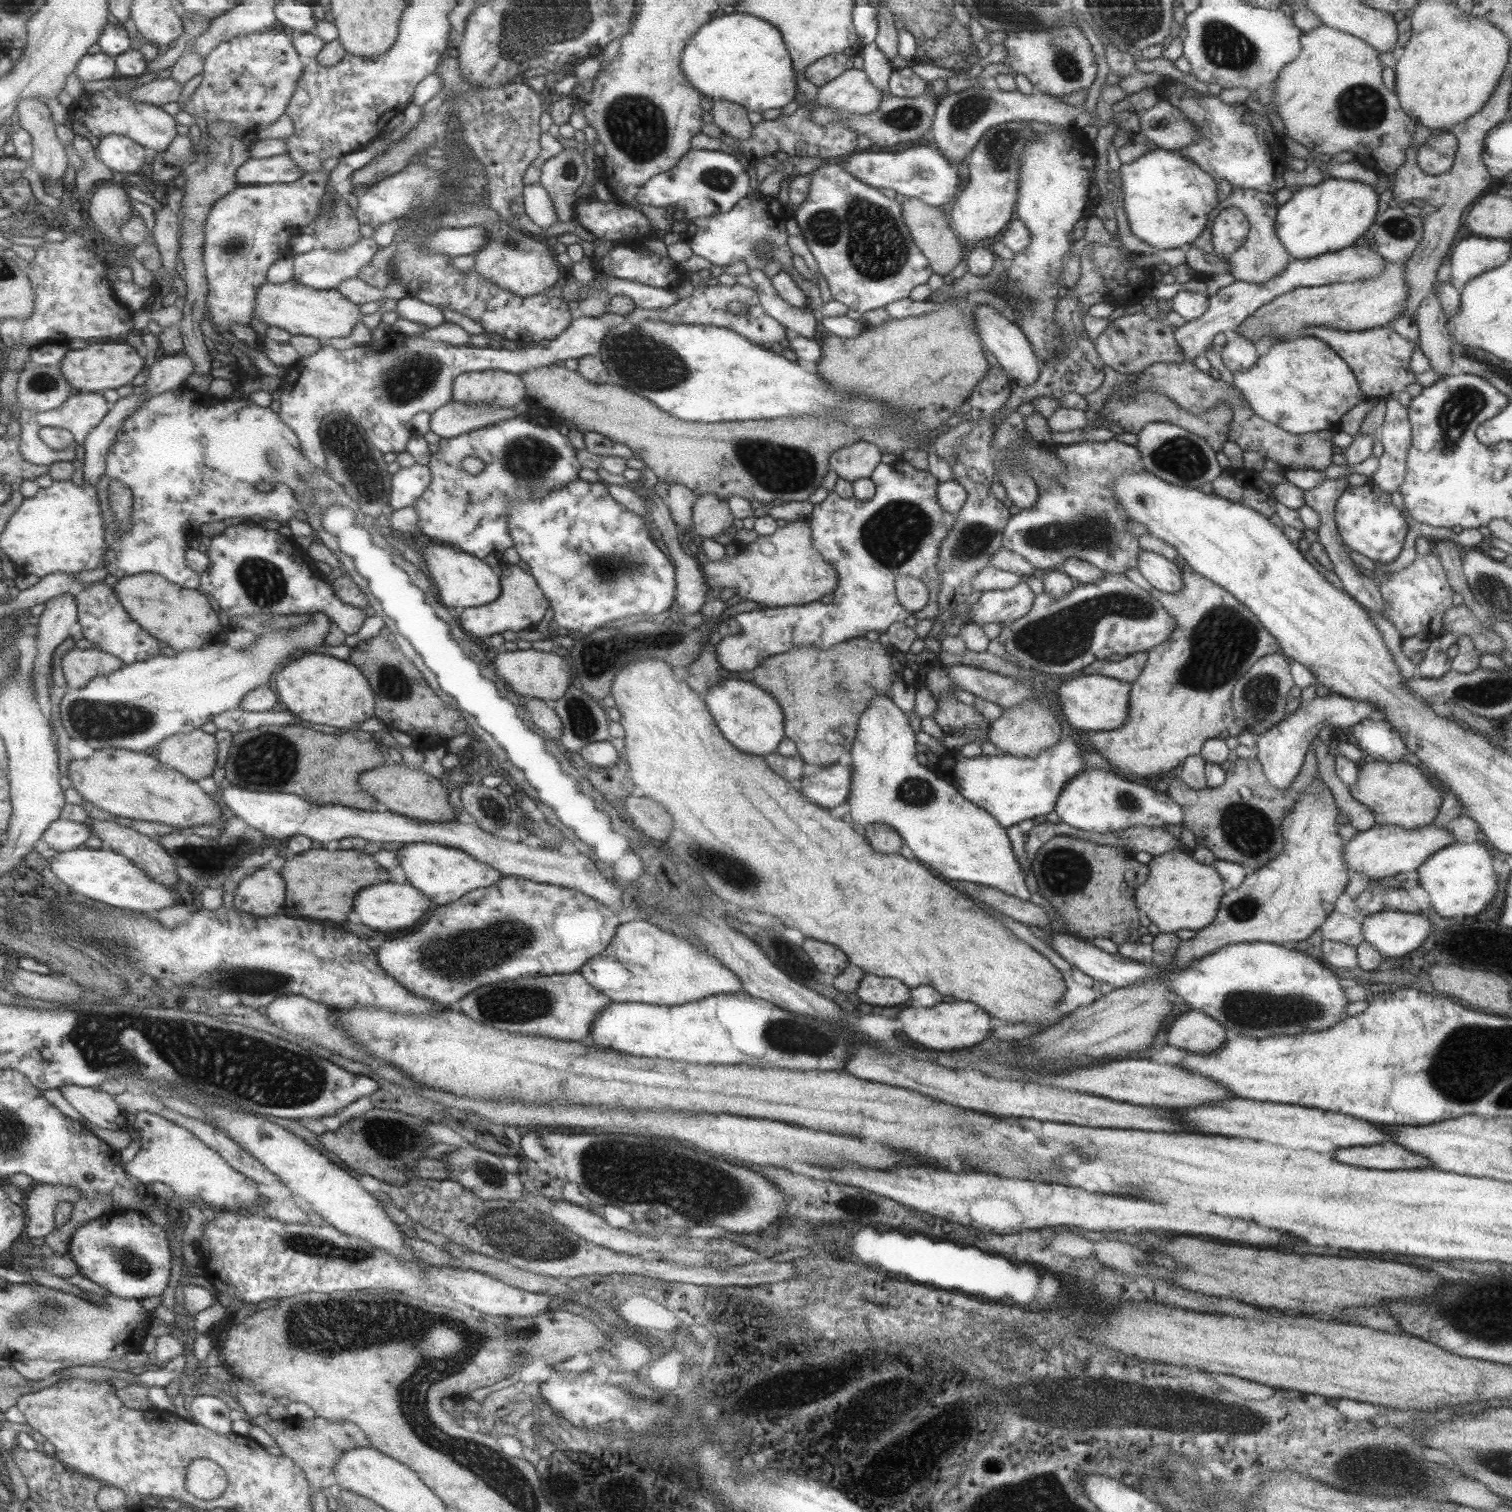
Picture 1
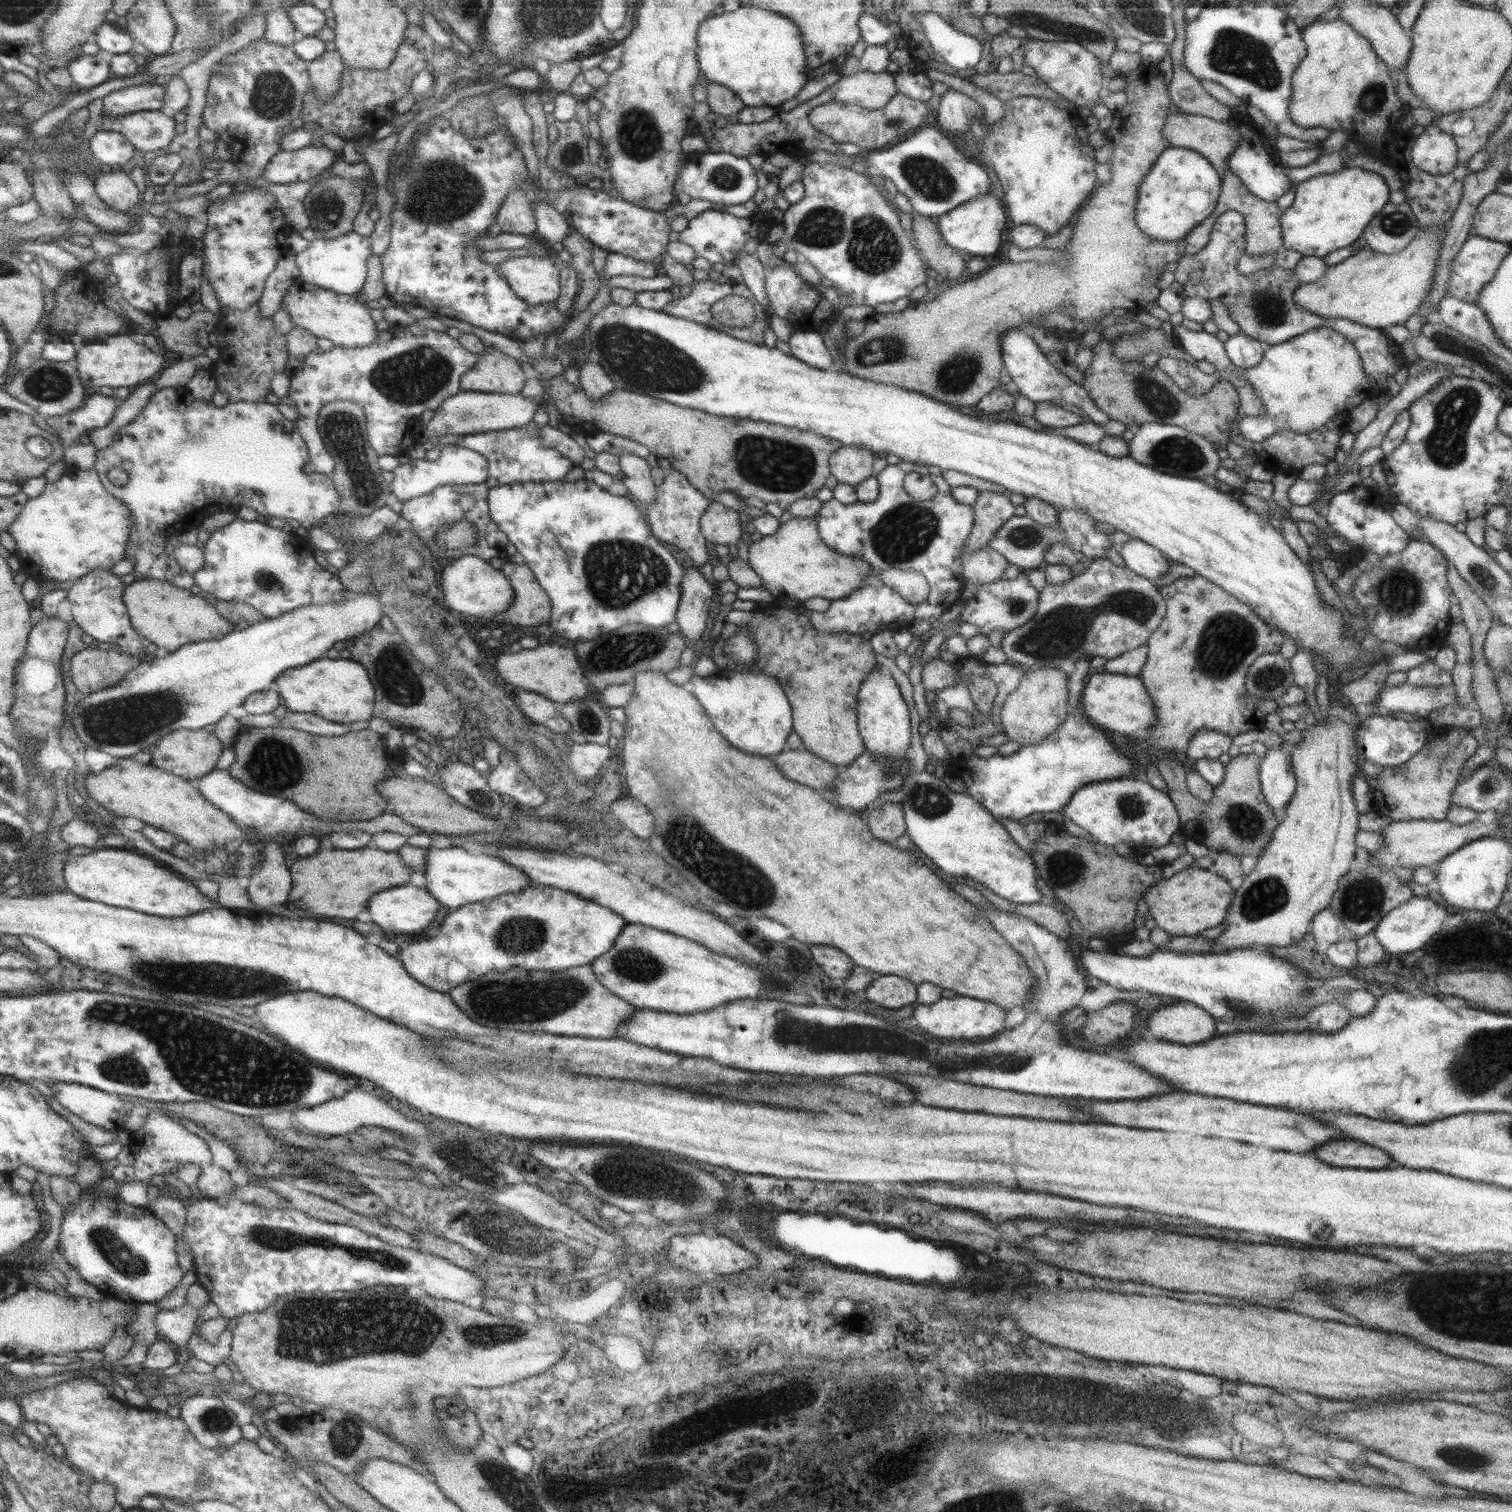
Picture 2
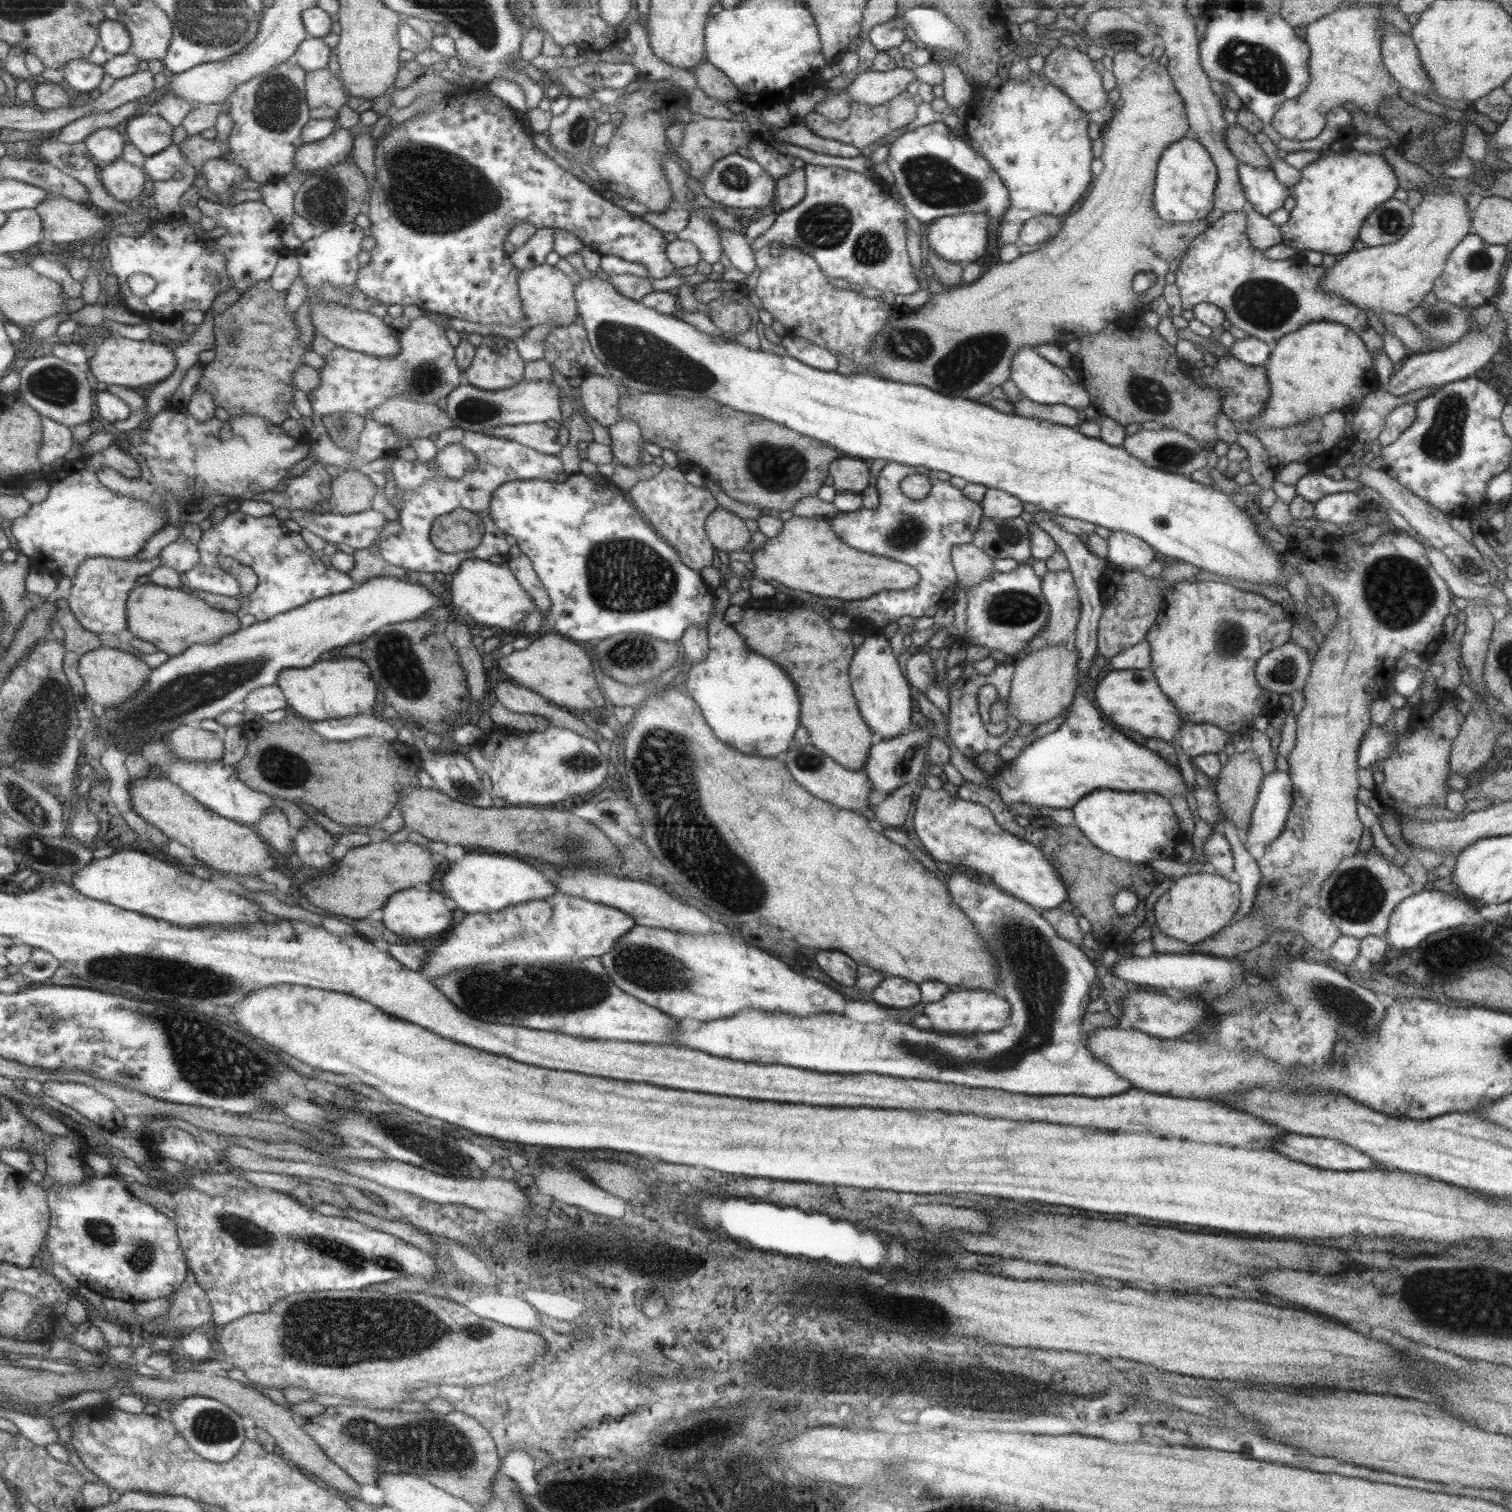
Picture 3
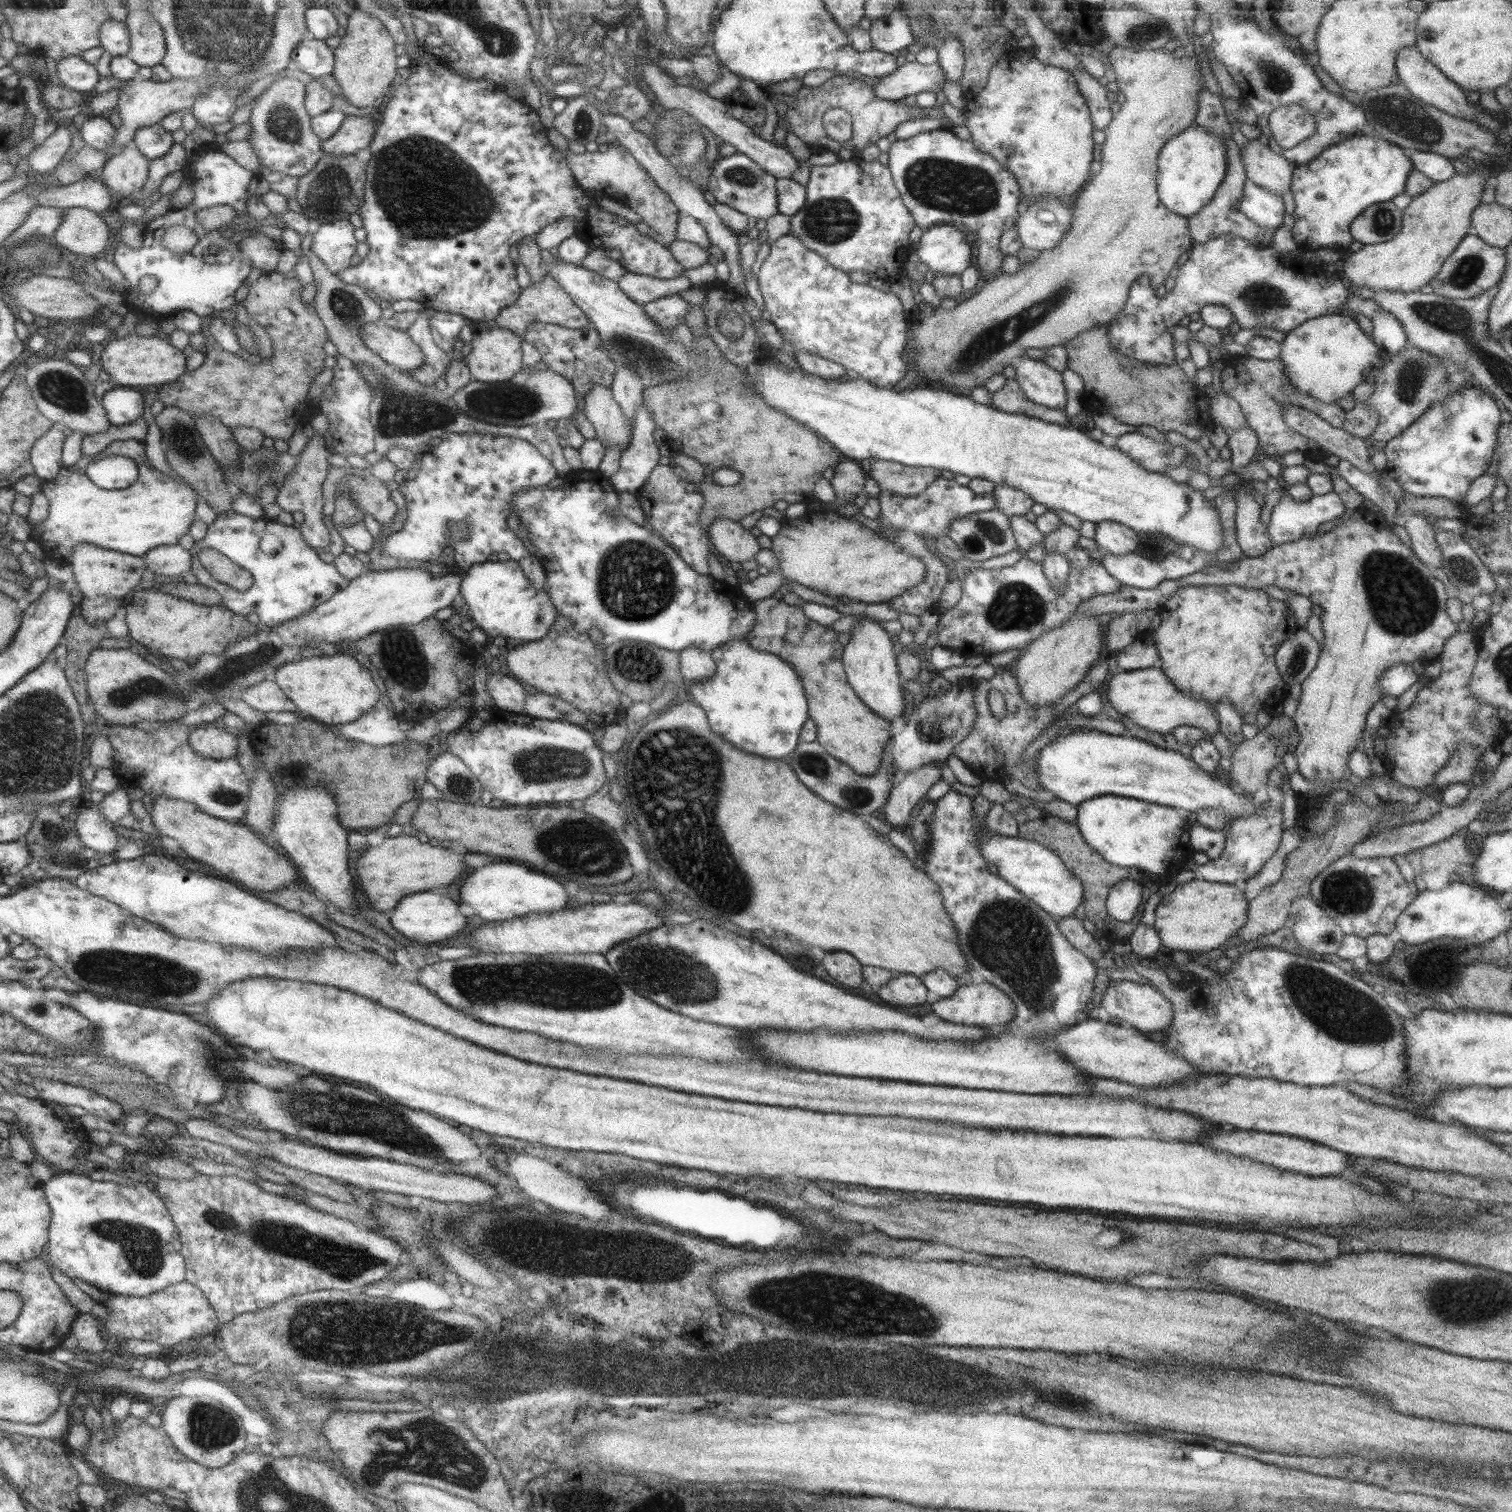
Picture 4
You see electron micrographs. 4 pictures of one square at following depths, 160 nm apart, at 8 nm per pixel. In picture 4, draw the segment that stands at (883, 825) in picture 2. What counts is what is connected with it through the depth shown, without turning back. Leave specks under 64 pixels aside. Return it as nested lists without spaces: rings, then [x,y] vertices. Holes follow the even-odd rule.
[[[933,762],[899,777],[883,806],[885,822],[905,827],[911,809],[925,796],[929,787],[941,780],[940,769],[940,764]]]

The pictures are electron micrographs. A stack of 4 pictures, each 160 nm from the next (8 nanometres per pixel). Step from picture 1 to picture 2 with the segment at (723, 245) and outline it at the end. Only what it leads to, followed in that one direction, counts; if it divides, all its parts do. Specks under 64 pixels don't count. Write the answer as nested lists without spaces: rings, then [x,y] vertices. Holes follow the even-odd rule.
[[[711,209],[700,212],[688,220],[687,226],[680,232],[678,241],[690,246],[697,257],[705,258],[711,265],[717,263],[724,265],[727,262],[734,262],[745,242],[751,238],[757,243],[764,242],[769,226],[771,224],[761,224],[759,220],[753,218],[733,216],[728,212]]]

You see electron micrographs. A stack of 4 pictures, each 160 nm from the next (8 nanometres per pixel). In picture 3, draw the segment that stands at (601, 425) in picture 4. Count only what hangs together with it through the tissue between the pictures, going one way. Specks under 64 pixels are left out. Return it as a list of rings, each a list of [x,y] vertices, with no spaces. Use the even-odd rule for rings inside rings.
[[[590,374],[575,384],[581,394],[581,404],[587,415],[606,428],[617,422],[620,394],[612,378]]]

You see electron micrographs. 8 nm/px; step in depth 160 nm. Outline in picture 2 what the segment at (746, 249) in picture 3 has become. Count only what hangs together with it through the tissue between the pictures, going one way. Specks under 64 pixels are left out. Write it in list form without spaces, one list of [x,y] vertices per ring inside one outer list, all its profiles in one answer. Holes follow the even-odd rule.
[[[755,254],[741,255],[734,259],[734,264],[741,271],[742,283],[751,293],[751,297],[756,304],[763,309],[769,309],[769,300],[765,294],[765,286],[763,284],[763,276],[765,267],[763,267]]]

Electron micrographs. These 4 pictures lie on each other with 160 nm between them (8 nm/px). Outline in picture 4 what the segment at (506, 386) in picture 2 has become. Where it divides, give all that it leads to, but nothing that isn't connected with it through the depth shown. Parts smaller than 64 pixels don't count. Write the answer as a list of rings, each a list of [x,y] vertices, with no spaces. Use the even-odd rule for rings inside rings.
[[[503,328],[474,329],[470,352],[464,356],[472,380],[485,383],[501,382],[517,374],[523,368],[521,342],[521,337]]]

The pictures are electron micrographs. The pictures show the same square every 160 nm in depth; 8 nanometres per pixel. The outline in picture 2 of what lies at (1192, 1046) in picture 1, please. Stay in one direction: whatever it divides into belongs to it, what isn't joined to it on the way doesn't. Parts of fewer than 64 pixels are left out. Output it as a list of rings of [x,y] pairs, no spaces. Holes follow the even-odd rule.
[[[1179,1000],[1173,1005],[1155,1009],[1149,1015],[1146,1028],[1159,1040],[1189,1045],[1213,1037],[1216,1034],[1215,1021],[1195,1003]]]

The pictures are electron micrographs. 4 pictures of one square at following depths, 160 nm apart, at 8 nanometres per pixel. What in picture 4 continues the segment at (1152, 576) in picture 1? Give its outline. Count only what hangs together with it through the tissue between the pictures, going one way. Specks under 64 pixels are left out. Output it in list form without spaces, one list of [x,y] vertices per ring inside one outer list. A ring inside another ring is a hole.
[[[1117,522],[1095,523],[1095,536],[1093,540],[1101,550],[1115,556],[1133,553],[1137,548],[1138,539],[1135,531]]]

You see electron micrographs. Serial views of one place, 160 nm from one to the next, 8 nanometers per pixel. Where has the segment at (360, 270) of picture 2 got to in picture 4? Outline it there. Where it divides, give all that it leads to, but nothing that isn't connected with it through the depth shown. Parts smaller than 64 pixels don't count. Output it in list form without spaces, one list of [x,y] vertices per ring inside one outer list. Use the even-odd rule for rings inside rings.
[[[339,220],[321,224],[313,234],[312,251],[321,258],[331,273],[339,274],[351,267],[351,260],[358,254],[359,240],[355,238],[356,226],[352,220]]]

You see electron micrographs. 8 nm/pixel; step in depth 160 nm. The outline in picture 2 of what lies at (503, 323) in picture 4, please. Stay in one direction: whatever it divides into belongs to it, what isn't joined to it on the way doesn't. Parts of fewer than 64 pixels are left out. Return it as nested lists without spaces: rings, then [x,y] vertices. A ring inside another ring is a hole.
[[[529,254],[515,256],[497,264],[497,275],[505,279],[505,283],[509,285],[515,296],[532,307],[548,305],[549,302],[557,300],[560,292],[559,272],[560,270],[555,268],[555,264],[547,256],[538,257]]]

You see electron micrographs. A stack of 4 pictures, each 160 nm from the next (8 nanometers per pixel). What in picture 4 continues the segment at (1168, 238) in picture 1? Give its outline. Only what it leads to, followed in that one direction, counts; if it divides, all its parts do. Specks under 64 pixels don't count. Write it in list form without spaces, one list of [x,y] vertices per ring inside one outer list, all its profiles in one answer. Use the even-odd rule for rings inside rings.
[[[1189,126],[1162,145],[1157,159],[1156,193],[1169,212],[1183,218],[1197,214],[1210,200],[1226,171],[1225,145],[1220,136]]]

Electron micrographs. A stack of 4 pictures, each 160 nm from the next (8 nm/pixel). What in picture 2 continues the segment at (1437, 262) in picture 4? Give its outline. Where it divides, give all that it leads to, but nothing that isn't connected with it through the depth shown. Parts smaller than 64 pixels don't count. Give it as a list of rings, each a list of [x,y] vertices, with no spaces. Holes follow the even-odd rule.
[[[1430,226],[1419,230],[1412,242],[1393,255],[1381,255],[1371,249],[1356,248],[1353,254],[1339,264],[1327,266],[1325,275],[1317,283],[1295,288],[1293,303],[1313,315],[1346,318],[1373,329],[1404,324],[1416,312],[1431,288],[1443,237],[1444,230]]]

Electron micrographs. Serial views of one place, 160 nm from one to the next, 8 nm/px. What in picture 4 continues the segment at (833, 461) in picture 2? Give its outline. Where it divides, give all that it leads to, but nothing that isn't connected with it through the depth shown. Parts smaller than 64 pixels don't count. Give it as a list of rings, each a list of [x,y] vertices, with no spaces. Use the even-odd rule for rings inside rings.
[[[853,459],[845,460],[845,462],[838,462],[831,468],[833,476],[830,478],[830,483],[837,500],[850,502],[863,491],[866,474],[863,473],[858,462]]]

